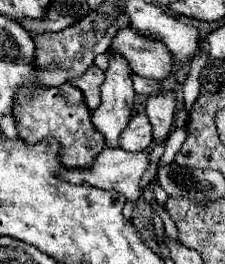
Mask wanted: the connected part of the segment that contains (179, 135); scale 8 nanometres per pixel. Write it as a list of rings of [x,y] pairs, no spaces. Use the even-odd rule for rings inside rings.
[[[182,126],[182,128],[174,128],[172,132],[170,132],[170,136],[168,136],[168,140],[166,140],[166,152],[162,154],[162,158],[160,158],[160,162],[158,162],[158,168],[162,168],[162,166],[166,166],[166,164],[170,164],[172,160],[174,160],[174,154],[182,148],[182,144],[184,144],[184,140],[186,140],[186,126]]]

